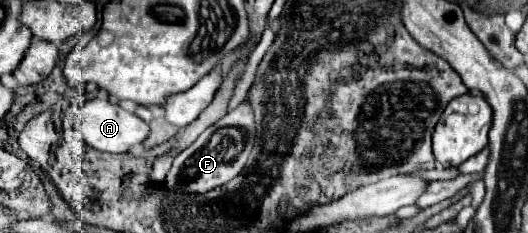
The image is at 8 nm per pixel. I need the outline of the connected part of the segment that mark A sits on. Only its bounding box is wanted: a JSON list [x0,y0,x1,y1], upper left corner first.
[81,99,149,153]

